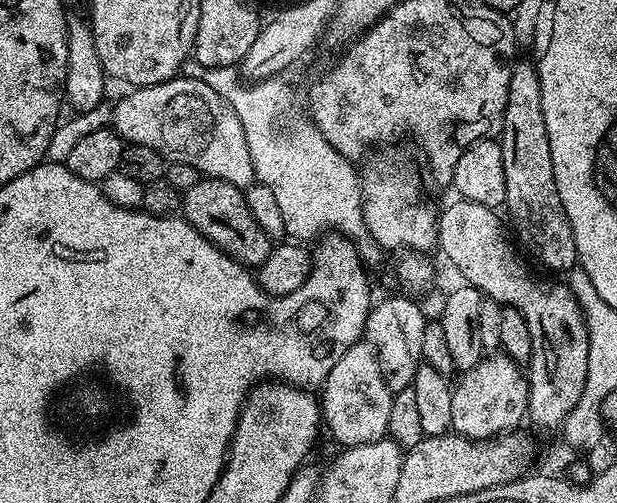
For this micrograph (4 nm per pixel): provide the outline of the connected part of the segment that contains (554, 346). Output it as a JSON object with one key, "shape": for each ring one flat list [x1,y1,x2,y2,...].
{"shape":[[454,200,446,211,438,214,438,246,462,273,461,281,465,285,475,286,483,296,489,296,502,306,516,308,524,316,528,336,532,336,530,362,534,366,528,418,538,426,558,428,582,395,588,368,586,321,569,285,537,282,518,263,502,231,502,222,494,214,497,213,484,204]]}

